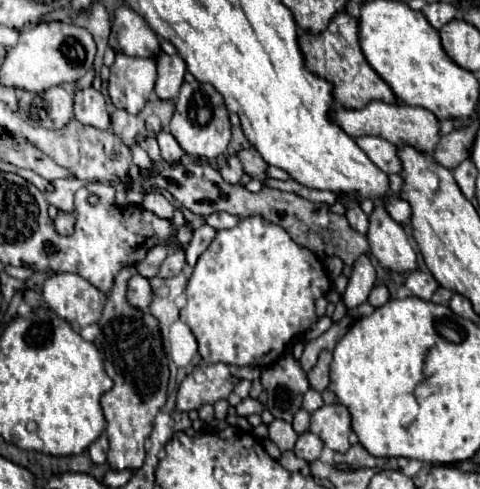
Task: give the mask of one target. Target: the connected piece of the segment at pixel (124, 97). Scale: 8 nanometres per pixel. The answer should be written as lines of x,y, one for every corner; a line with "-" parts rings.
124,53
116,55
110,67
108,93
114,107
128,113
138,113
150,99
156,83
156,61
142,57
128,57

